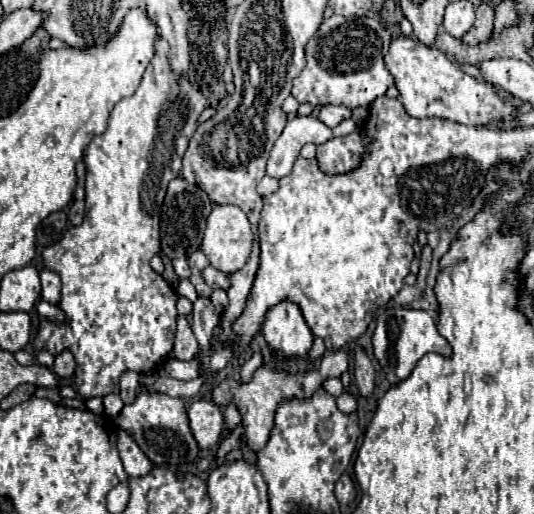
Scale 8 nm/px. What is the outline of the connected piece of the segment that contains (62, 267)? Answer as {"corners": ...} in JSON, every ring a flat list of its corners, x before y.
{"corners":[[158,38,156,40,156,54,154,54,154,60,150,60,144,76,142,76,142,82,138,86,138,90,132,94,131,97,123,99,118,102,110,114,110,120,108,120,108,130,106,134,102,136,96,136,86,152,84,152,84,164,86,164,86,216,84,216,84,222,80,226,74,226,74,228,68,228,64,232,64,236,42,250,42,264,44,268,56,272,62,280,62,300,60,300,60,308,64,310,68,322,64,326,58,326,54,322,40,322,40,328,38,328,38,336,36,336,36,348,38,350,48,350,49,353,56,356,58,352,62,352,64,348,72,350,74,358,76,358,76,370,80,372,80,378,76,378,80,382,80,396,82,398,94,398,94,396,106,396,110,392,118,394,118,382,120,382,120,374,124,370,134,370,134,372,140,372,140,374,146,374,146,372,156,372,162,368,162,364,172,358,172,344,174,344,174,324,176,324,176,300,178,300,178,294,168,286,168,282,156,274,152,268,150,268,150,258,152,254,158,254,160,252,160,208,162,208,162,202,164,202,164,196,166,196,166,186,172,178,180,176,180,166,182,166,182,156,188,148,188,142,192,138,192,134,196,132,198,128,198,116,204,112,206,108,206,98,202,96,200,90,196,90,190,80,182,74,176,74,172,72,170,68,170,44,164,40,164,38]]}

